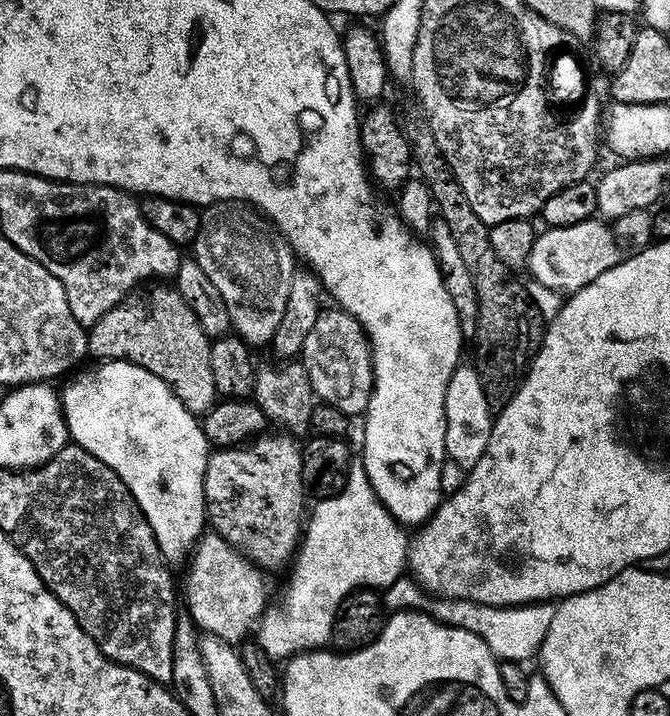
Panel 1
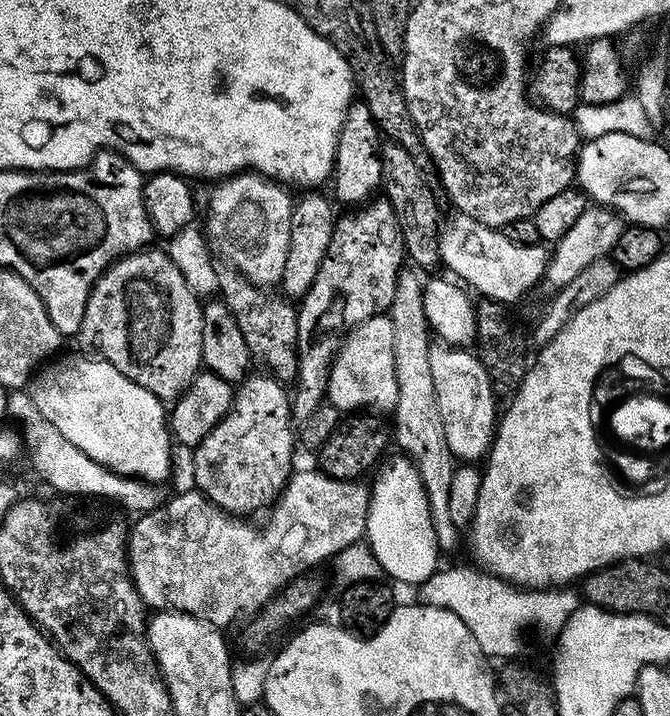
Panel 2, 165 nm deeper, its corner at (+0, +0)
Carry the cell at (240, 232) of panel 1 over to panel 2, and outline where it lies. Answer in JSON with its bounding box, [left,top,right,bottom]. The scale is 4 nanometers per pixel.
[206,170,294,290]

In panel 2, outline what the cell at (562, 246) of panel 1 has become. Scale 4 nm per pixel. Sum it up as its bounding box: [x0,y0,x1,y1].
[440,214,550,306]

